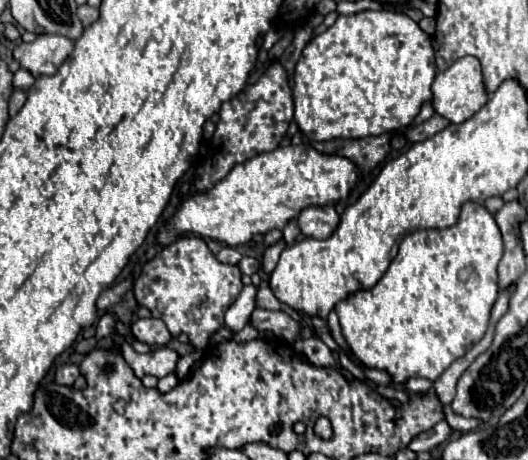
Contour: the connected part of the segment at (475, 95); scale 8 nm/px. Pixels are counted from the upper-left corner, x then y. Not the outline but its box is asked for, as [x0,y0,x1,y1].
[432,56,488,124]

